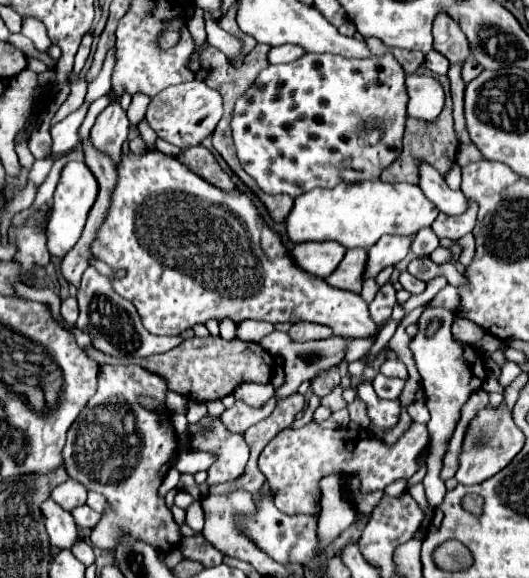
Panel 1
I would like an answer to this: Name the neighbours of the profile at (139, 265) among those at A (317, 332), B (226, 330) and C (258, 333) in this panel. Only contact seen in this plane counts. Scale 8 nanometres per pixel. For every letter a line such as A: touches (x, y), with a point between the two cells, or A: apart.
A: touches (316, 322)
B: touches (230, 320)
C: touches (256, 320)

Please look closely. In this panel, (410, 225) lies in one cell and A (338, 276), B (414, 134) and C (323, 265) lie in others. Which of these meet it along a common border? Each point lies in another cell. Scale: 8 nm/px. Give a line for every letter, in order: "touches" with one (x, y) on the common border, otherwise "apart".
A: touches (358, 246)
B: touches (398, 182)
C: touches (324, 241)

